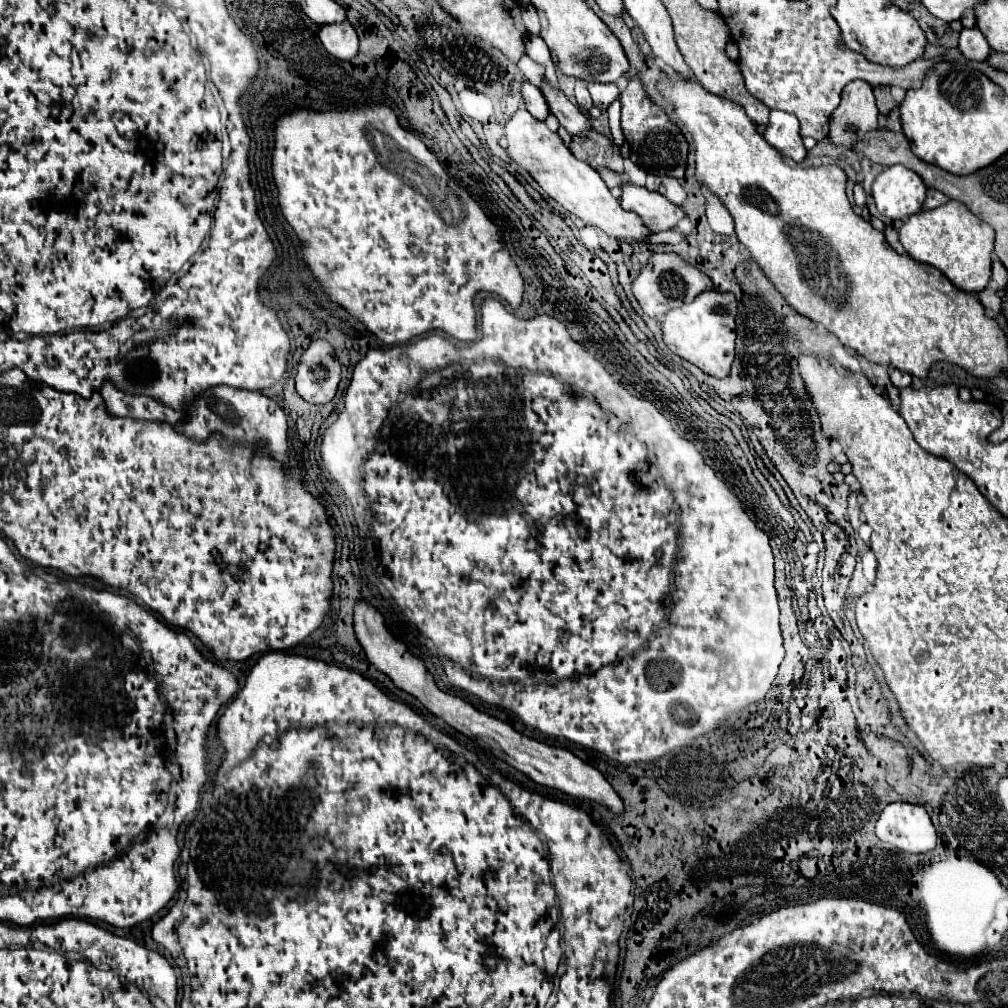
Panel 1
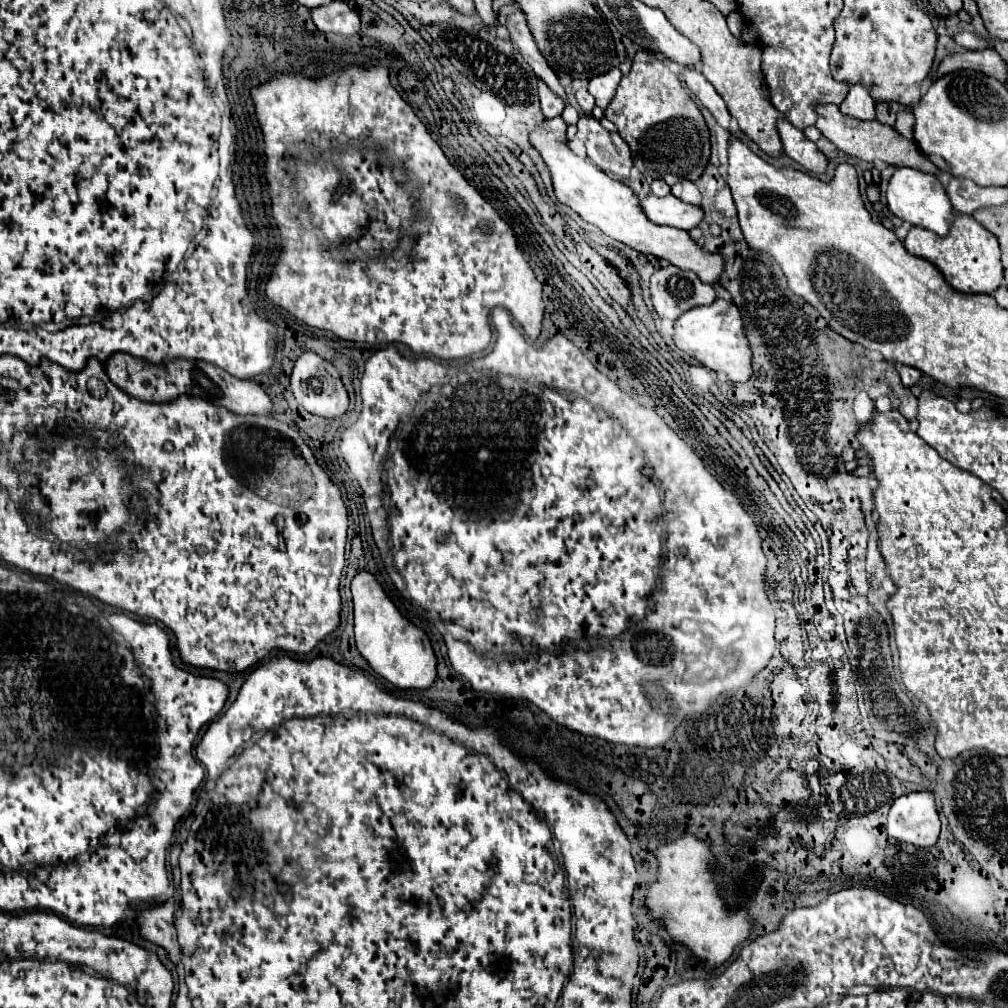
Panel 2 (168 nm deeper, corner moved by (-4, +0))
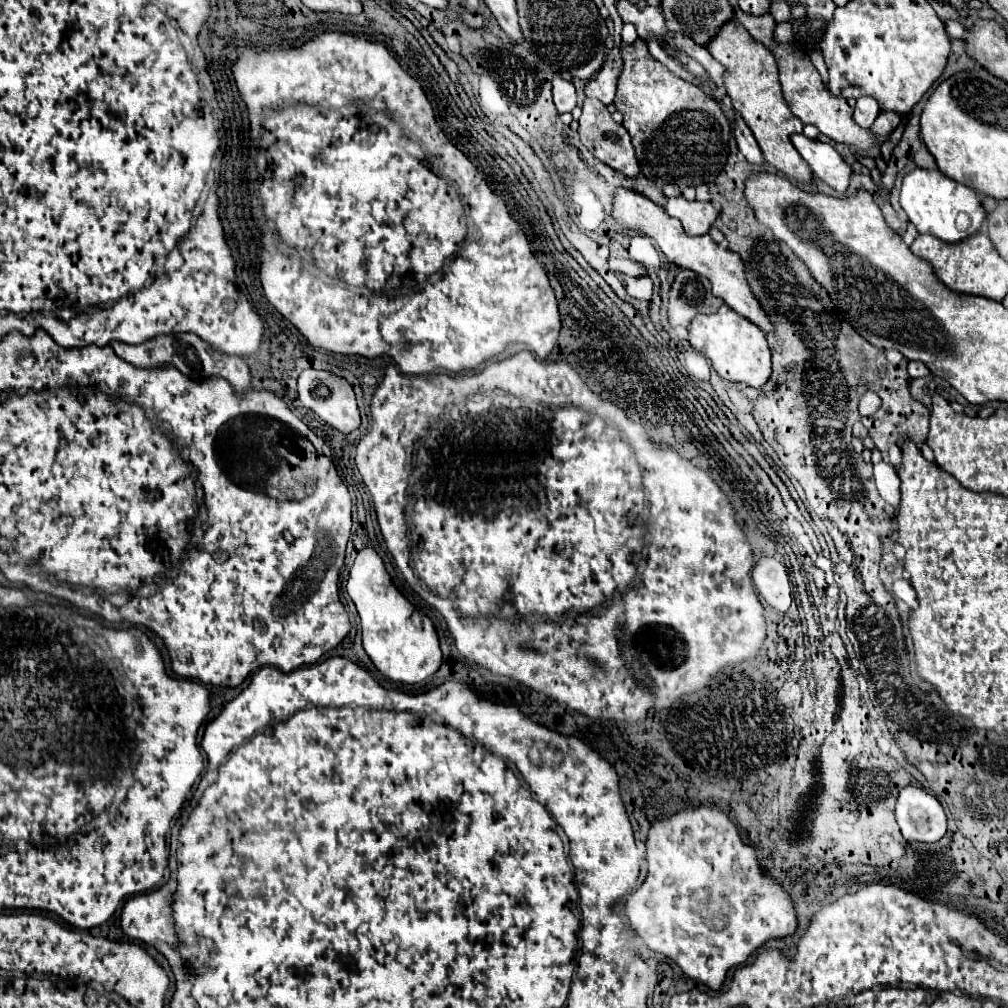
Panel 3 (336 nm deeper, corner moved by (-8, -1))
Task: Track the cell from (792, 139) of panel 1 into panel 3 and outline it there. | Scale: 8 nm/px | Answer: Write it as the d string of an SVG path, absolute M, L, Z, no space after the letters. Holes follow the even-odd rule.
M790 135L790 141L818 179L822 179L840 193L846 191L852 169L832 145L808 139L804 135Z

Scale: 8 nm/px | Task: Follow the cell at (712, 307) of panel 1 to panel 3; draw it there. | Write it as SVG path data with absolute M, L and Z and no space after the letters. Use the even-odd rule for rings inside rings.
M722 305L710 315L696 315L688 327L688 343L712 361L712 367L722 379L744 383L748 387L762 387L772 373L770 349L764 333L728 305Z

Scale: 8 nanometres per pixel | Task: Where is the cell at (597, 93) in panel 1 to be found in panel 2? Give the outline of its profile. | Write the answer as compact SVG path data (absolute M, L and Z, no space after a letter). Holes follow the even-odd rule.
M616 68L616 70L610 70L608 74L600 74L600 76L590 80L588 92L594 96L596 106L606 108L610 104L610 100L614 98L614 92L616 92L616 86L618 86L620 78L622 78L622 72L620 72L620 68Z

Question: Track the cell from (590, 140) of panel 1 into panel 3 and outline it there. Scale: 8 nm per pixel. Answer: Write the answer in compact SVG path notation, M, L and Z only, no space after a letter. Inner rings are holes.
M584 99L578 135L580 135L580 141L584 143L584 147L594 157L598 157L602 163L606 163L608 167L612 167L614 171L620 171L624 175L630 175L630 177L638 175L640 169L638 169L638 161L636 161L636 155L634 155L634 147L630 143L628 131L610 117L606 105L602 105L598 99Z

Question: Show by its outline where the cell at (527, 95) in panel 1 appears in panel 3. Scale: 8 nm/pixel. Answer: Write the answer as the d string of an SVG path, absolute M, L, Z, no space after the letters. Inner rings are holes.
M560 77L552 79L552 95L554 95L554 105L556 105L558 113L570 113L576 107L574 85Z

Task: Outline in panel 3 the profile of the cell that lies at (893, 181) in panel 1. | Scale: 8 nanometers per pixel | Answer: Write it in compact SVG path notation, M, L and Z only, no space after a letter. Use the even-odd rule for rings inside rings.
M914 169L908 175L904 175L900 189L900 205L906 211L908 219L916 225L918 233L928 233L946 243L956 243L974 235L982 227L982 221L986 217L978 193L942 175L938 169Z

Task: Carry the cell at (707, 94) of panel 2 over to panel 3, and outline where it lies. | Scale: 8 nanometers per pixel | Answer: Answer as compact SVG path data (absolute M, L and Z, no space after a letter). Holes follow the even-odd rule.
M736 113L734 115L734 137L736 137L736 143L738 143L738 149L740 153L750 161L750 163L762 163L762 151L752 135L752 131L748 129L748 125L744 123L744 119Z

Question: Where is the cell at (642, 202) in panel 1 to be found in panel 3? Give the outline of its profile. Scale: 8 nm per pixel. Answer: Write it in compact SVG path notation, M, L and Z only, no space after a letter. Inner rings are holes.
M672 197L664 205L666 215L680 219L688 235L704 235L712 227L718 211L708 201L686 201L684 197Z

